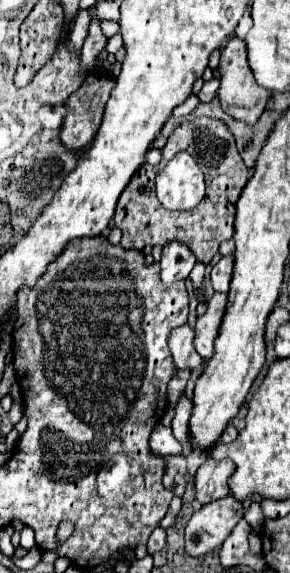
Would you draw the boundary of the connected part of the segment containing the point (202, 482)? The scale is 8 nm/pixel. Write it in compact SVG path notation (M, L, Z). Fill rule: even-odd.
M207 457L195 475L197 501L205 505L215 499L223 499L223 497L231 495L227 481L233 473L235 473L235 463L231 459L215 461L215 459Z

